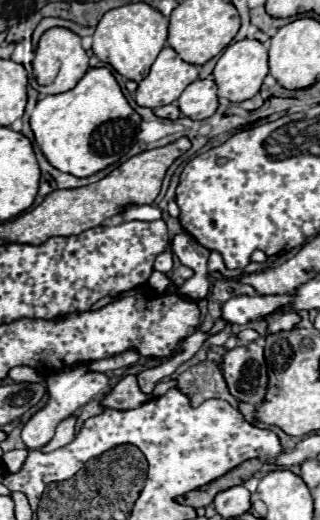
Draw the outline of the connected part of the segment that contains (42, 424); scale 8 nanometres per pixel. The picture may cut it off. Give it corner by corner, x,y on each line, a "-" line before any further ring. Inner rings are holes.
73,366
73,368
67,368
59,374
53,374
49,380
47,380
47,394
49,394
49,400
47,404
37,412
33,414
27,424
21,428
21,440
25,442
25,446
29,450
35,450
35,448
43,448
53,436
55,436
55,428
59,422
63,422
65,418
73,416
75,410
79,410
81,406
85,406
93,396
101,394
109,384
109,378
105,374
95,374
95,372
87,372
85,366

